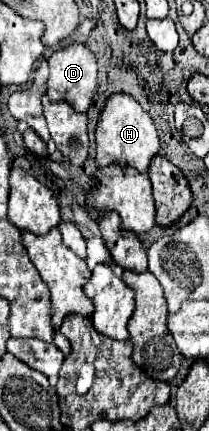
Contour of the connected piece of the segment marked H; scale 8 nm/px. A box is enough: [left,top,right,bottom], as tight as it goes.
[96,93,160,173]

